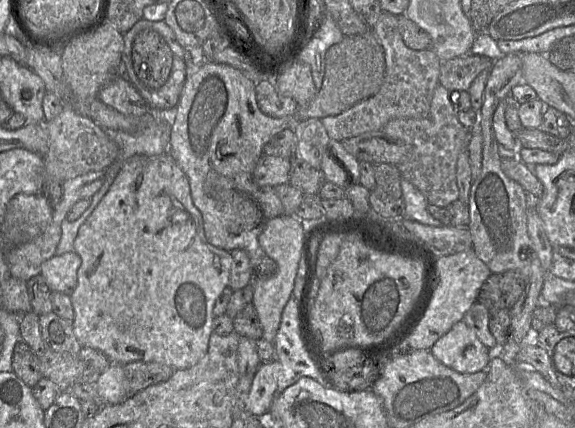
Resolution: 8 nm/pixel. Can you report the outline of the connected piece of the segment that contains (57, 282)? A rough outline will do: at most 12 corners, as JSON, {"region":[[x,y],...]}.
{"region":[[74,251],[42,263],[40,274],[52,292],[70,296],[81,258]]}

